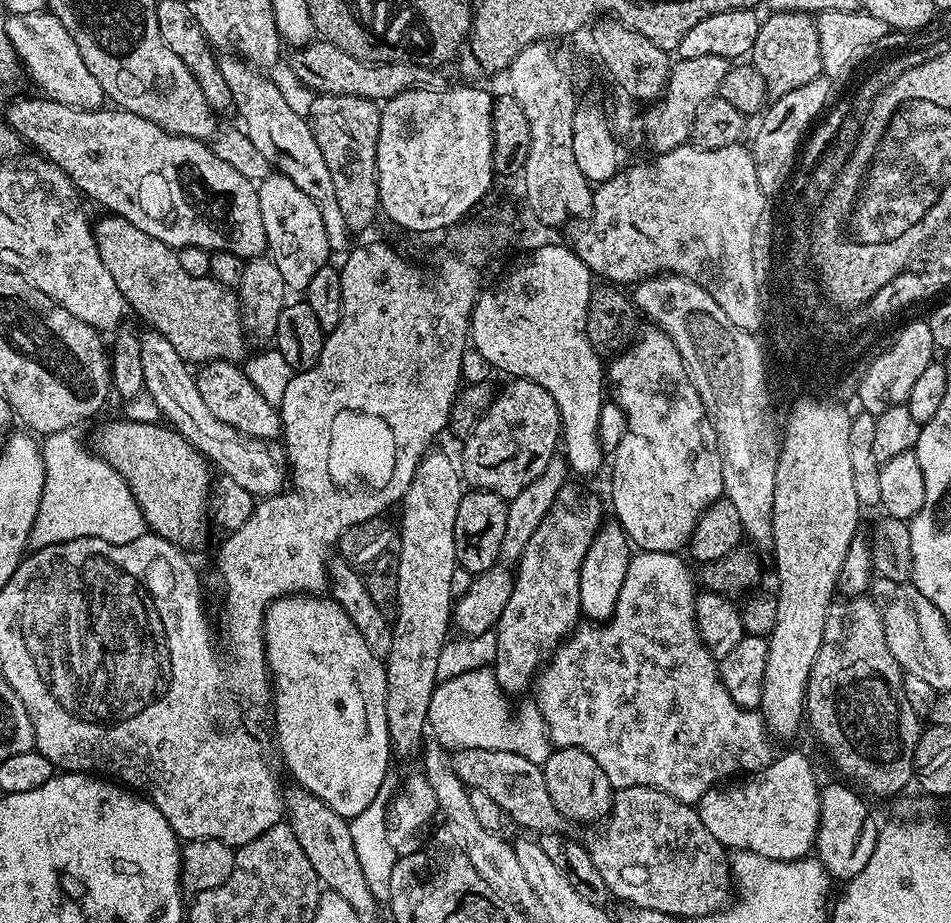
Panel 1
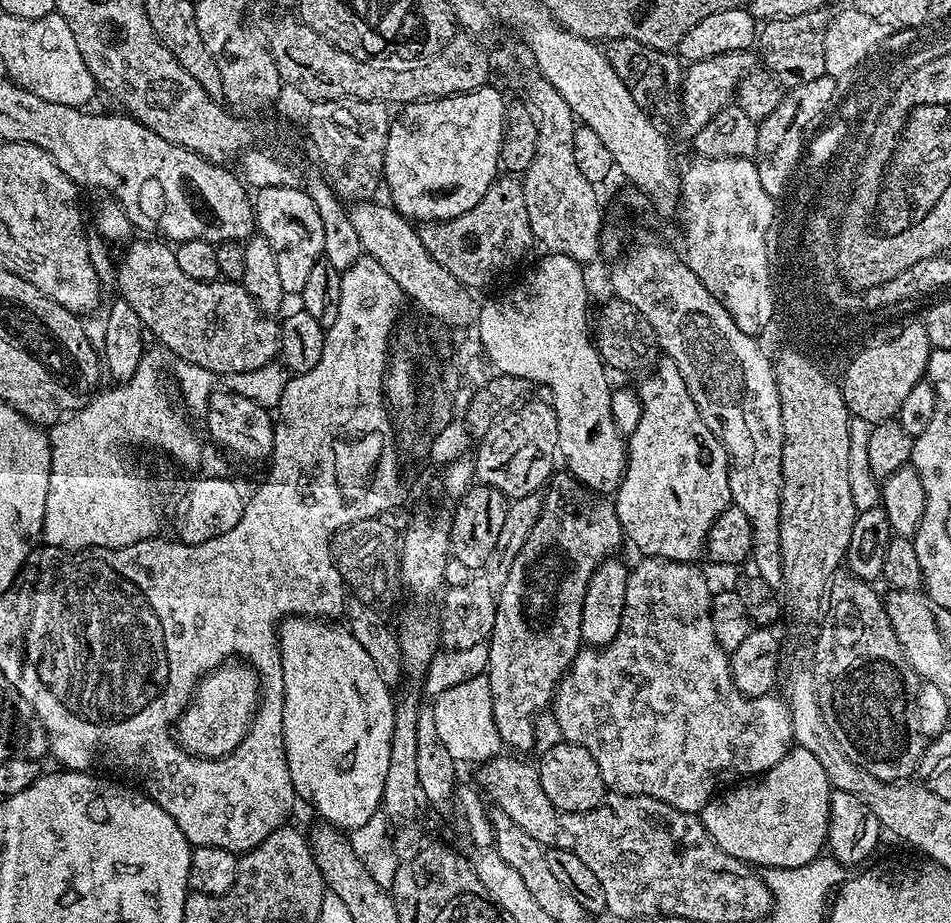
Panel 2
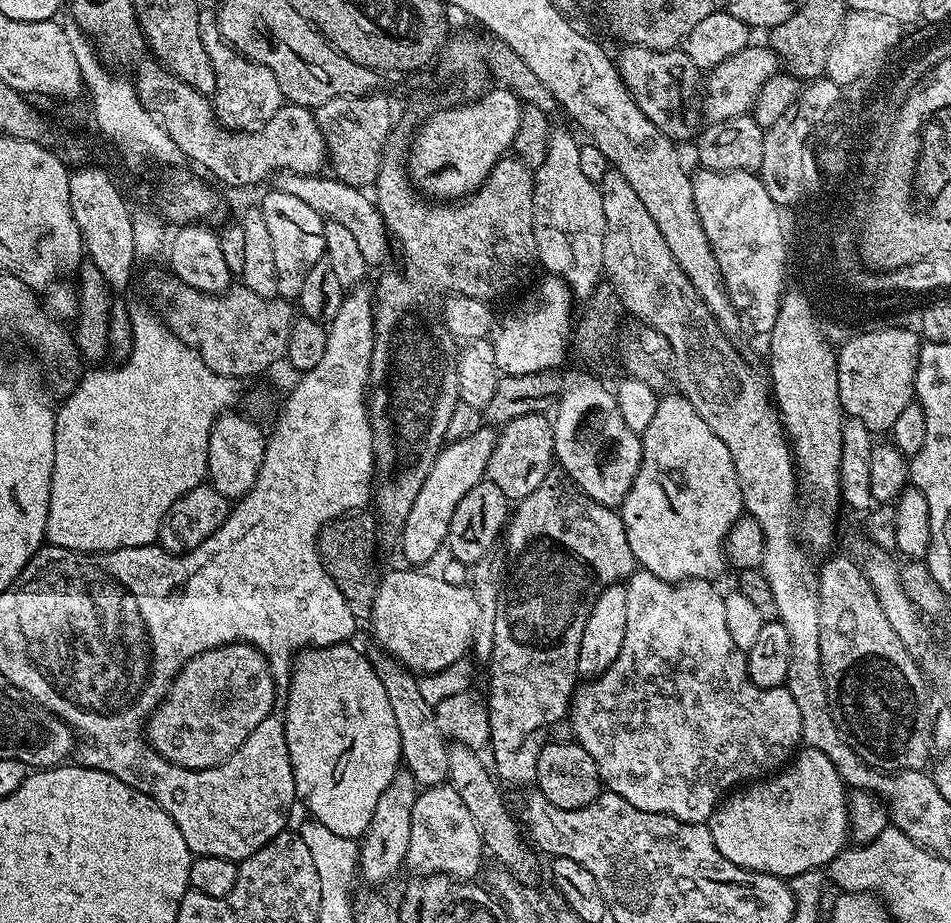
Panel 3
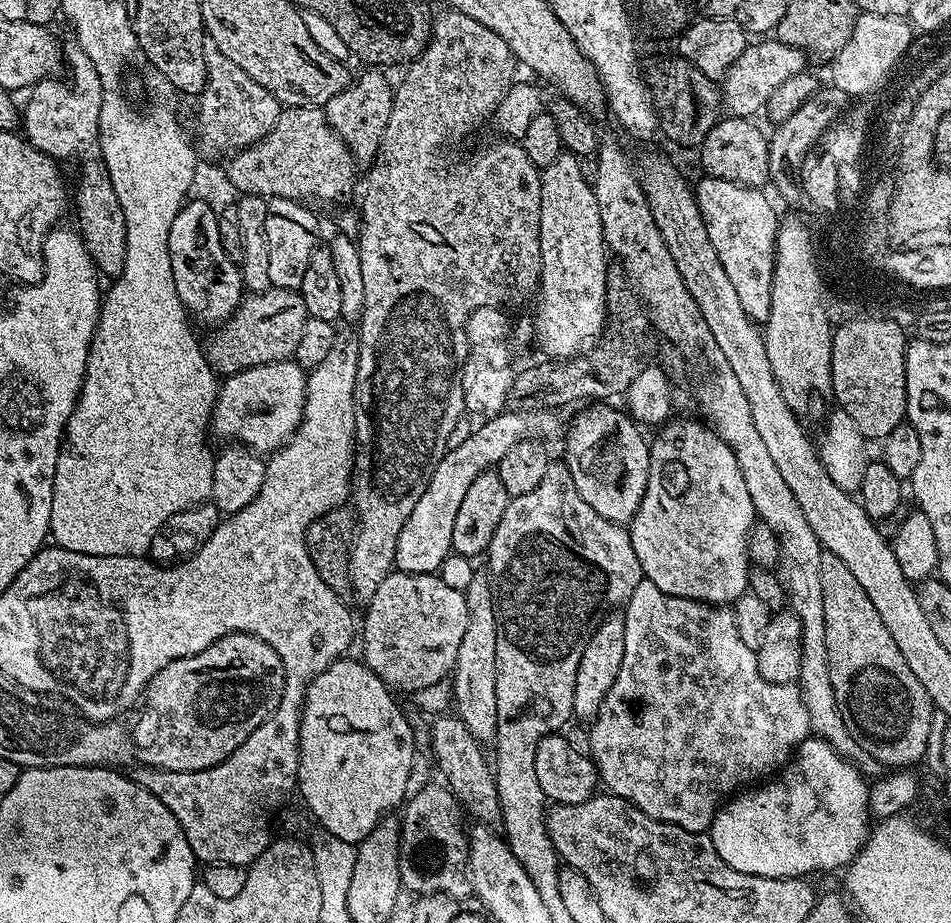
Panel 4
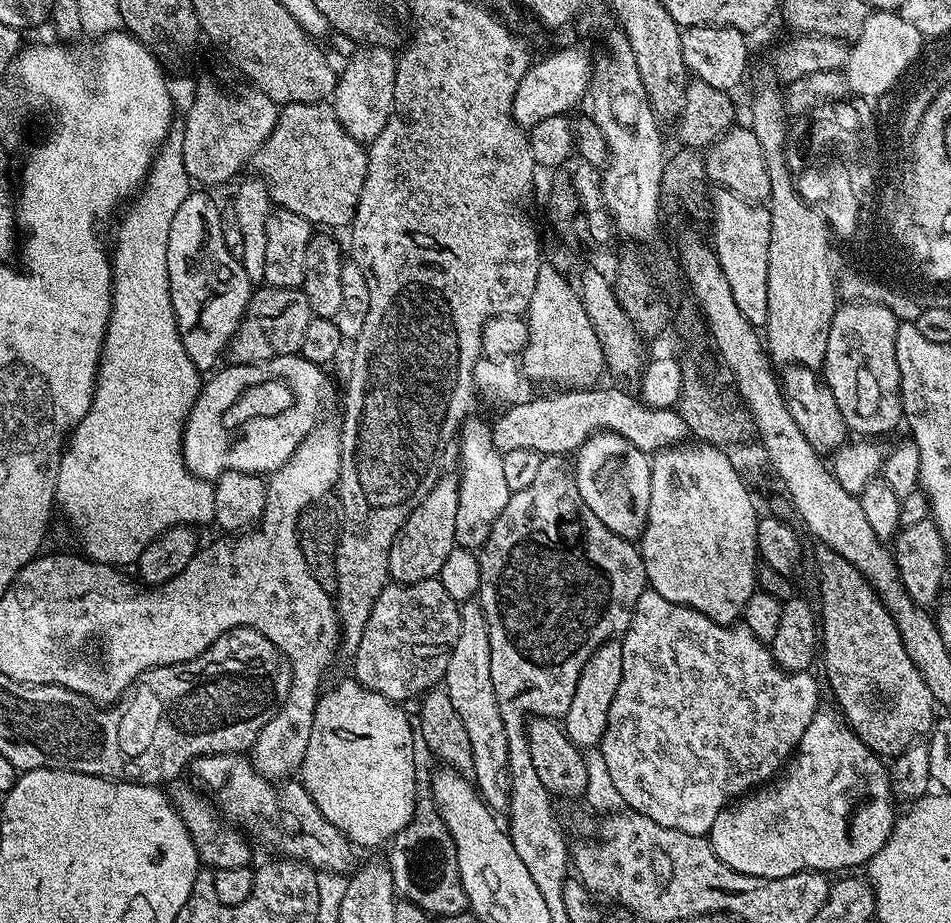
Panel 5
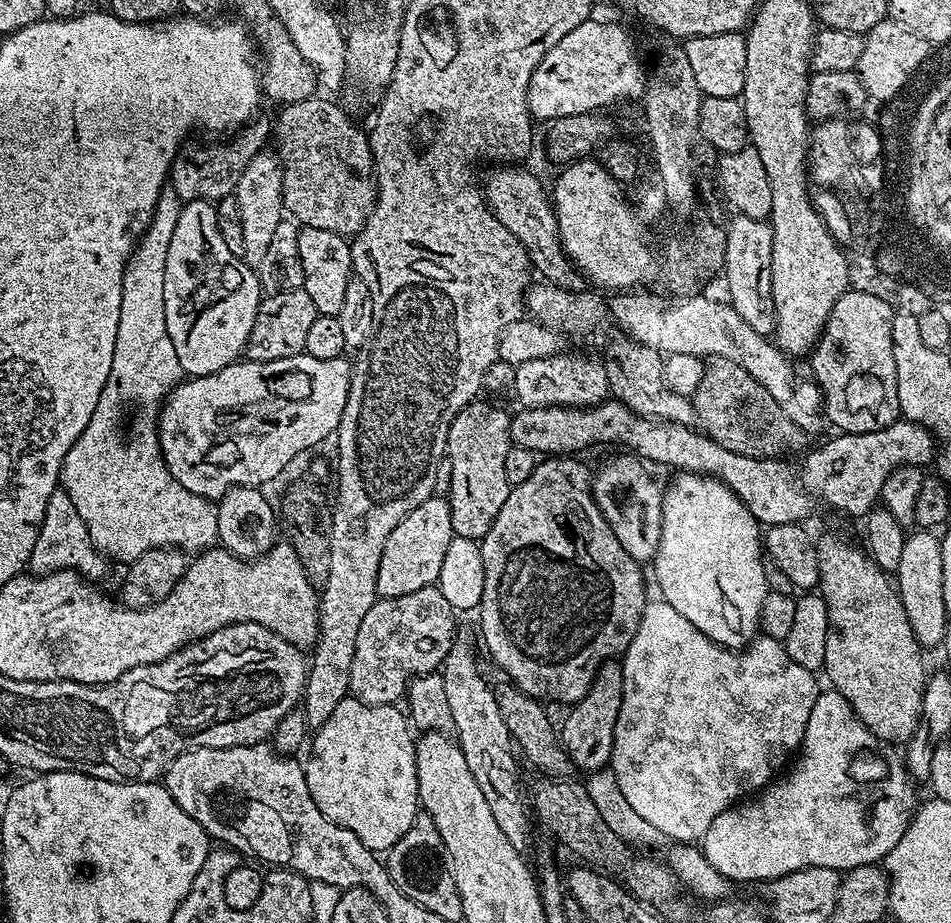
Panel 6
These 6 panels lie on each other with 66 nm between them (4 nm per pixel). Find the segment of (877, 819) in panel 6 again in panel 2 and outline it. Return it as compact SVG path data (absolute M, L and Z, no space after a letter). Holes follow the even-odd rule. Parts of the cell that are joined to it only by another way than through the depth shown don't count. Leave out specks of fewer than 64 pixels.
M793 746L784 755L782 762L778 762L770 770L758 776L741 779L725 787L719 794L713 795L698 815L712 841L727 856L732 856L735 860L743 860L745 864L760 870L806 866L806 862L815 860L825 851L830 818L830 798L833 791L832 784L826 778L826 770L822 770L818 758L814 758L810 750Z

